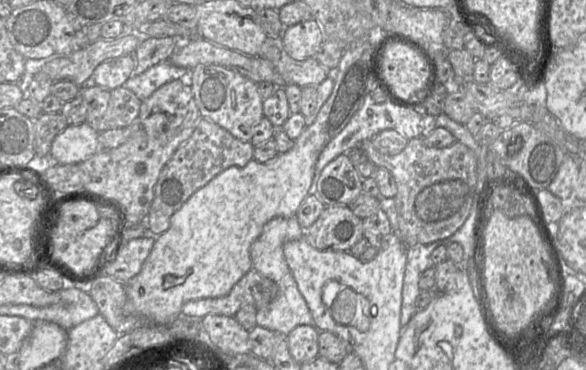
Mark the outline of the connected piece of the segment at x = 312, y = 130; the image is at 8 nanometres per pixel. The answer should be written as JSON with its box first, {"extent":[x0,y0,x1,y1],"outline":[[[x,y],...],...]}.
{"extent":[124,37,377,324],"outline":[[[375,37],[360,39],[344,50],[334,71],[332,93],[322,106],[315,121],[304,128],[289,151],[278,153],[265,163],[252,159],[244,167],[231,166],[225,169],[193,193],[183,206],[171,216],[168,230],[156,238],[141,271],[128,283],[124,283],[127,292],[127,312],[143,315],[156,324],[169,324],[181,314],[182,306],[187,301],[227,295],[252,268],[250,247],[262,233],[264,225],[275,217],[296,215],[303,200],[311,193],[311,184],[319,155],[359,110],[365,96],[377,88],[369,71]]]}

